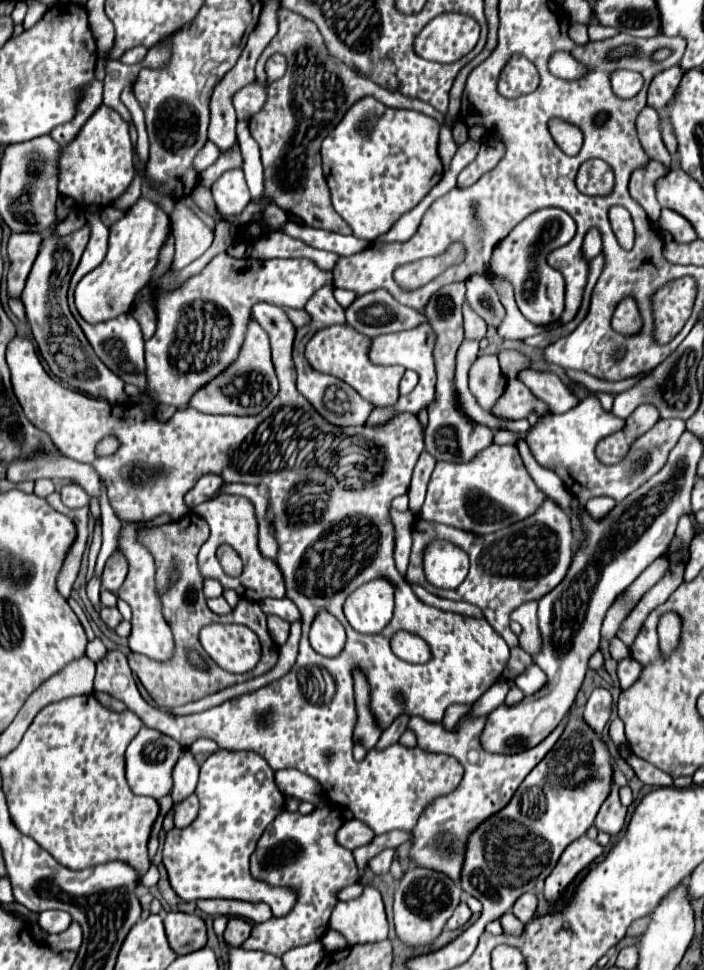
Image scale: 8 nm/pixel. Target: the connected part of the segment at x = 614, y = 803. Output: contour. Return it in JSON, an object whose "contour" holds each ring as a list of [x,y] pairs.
{"contour":[[[613,784],[613,790],[609,794],[609,798],[603,802],[597,818],[595,818],[595,828],[599,832],[605,832],[609,836],[617,836],[623,826],[625,826],[625,816],[627,816],[627,808],[619,802],[619,788]]]}

